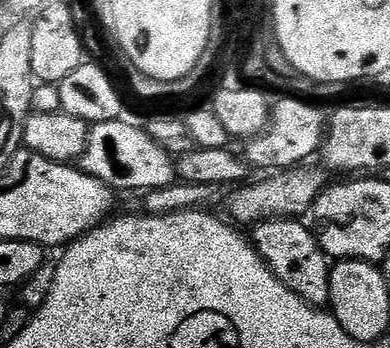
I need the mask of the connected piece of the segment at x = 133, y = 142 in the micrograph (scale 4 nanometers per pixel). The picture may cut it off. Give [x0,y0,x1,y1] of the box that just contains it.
[81,118,177,193]

